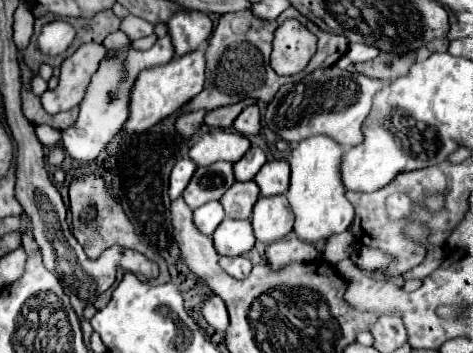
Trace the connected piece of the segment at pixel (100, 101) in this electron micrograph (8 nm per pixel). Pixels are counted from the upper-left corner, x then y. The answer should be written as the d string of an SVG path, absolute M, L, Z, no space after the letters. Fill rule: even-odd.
M109 34L103 46L107 54L105 54L105 60L99 64L97 72L91 76L85 98L79 104L79 118L71 128L61 132L61 144L65 152L79 162L91 162L93 158L97 158L105 150L107 142L123 128L129 116L131 88L139 72L151 66L167 64L175 56L175 48L169 34L163 38L157 38L155 46L149 50L131 48L131 40L125 34ZM109 52L113 52L113 56L109 56Z

